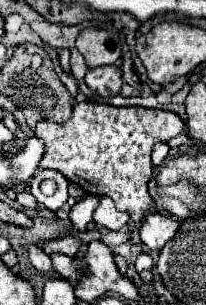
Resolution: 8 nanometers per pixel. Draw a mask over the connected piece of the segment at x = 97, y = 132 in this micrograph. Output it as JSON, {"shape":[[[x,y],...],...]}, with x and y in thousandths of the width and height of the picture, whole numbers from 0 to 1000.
{"shape":[[[374,338],[345,390],[316,410],[277,410],[257,397],[189,397],[170,416],[170,443],[209,462],[218,502],[199,521],[199,548],[296,561],[335,593],[374,600],[413,633],[519,639],[558,659],[578,692],[617,692],[655,731],[684,731],[714,692],[752,672],[714,600],[743,567],[733,541],[733,482],[772,462],[820,462],[898,430],[898,403],[830,364],[801,357],[704,357],[704,351],[549,351],[510,338]]]}

